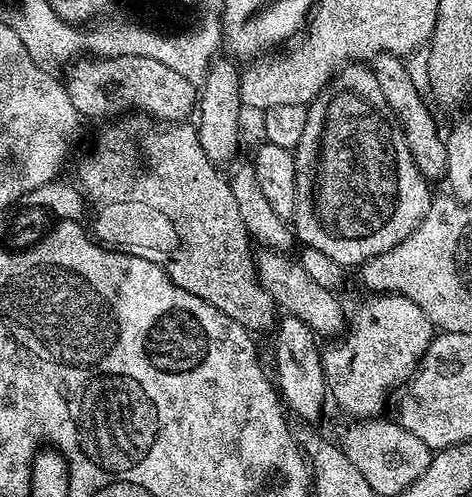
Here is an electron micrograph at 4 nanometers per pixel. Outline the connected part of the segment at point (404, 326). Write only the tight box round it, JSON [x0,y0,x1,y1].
[321,292,433,420]

